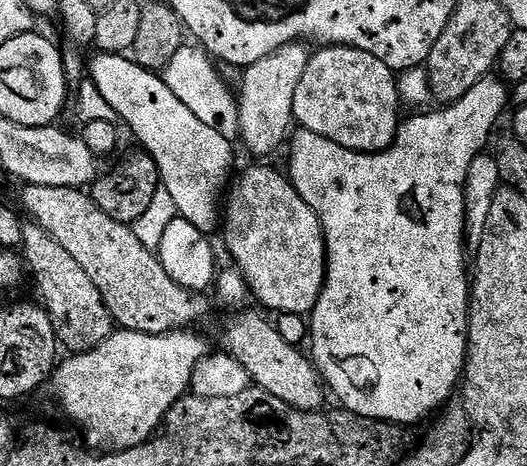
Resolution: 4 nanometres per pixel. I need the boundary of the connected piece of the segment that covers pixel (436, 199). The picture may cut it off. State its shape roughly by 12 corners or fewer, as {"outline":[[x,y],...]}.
{"outline":[[486,75],[384,151],[290,136],[342,406],[419,423],[460,386],[465,177]]}

